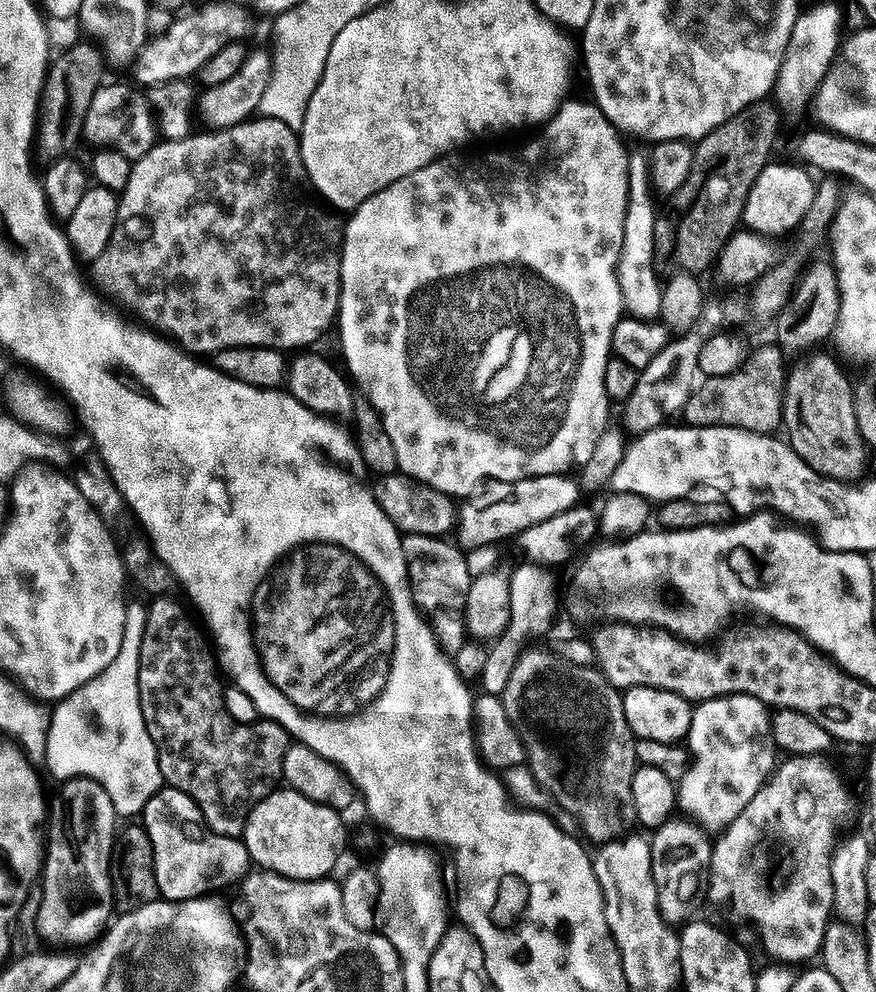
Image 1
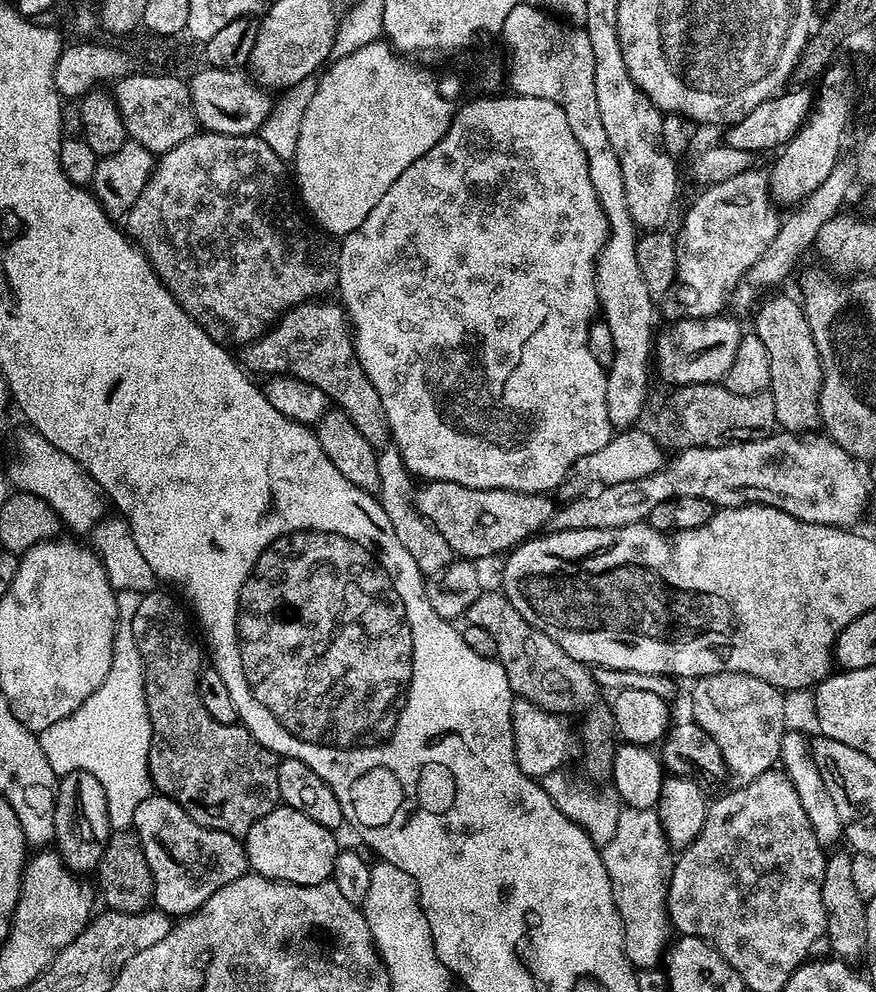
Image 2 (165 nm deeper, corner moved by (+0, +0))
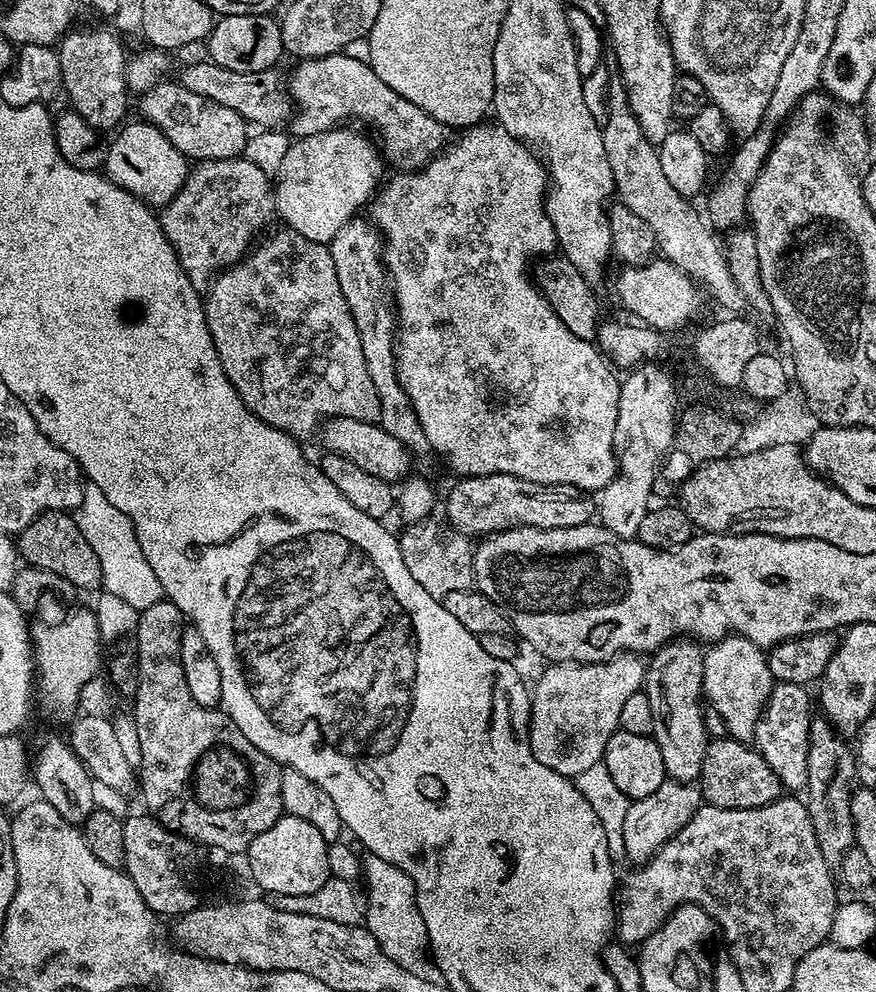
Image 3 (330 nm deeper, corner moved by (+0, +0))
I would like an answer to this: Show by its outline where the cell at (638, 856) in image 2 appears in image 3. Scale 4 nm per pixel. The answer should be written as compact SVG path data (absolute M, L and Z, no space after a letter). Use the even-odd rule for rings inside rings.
M666 782L654 790L654 794L648 795L641 800L631 801L629 810L626 812L626 820L622 827L622 837L625 842L625 857L633 860L633 865L639 866L654 856L656 852L670 838L694 818L694 814L700 809L702 803L702 792L695 783L677 784Z

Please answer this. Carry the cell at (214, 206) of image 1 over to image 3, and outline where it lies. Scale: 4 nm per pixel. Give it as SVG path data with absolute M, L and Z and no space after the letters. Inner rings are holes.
M234 156L221 160L199 161L189 171L186 182L178 190L176 197L169 204L163 205L158 219L170 246L174 246L178 254L182 270L197 290L204 290L217 274L231 268L248 255L254 241L265 231L263 228L267 226L268 219L275 216L276 193L269 173L254 166L254 162L250 162L244 156Z

